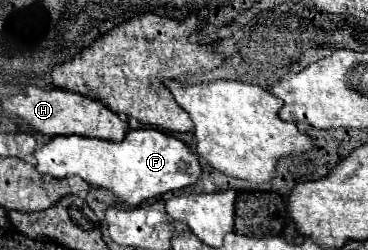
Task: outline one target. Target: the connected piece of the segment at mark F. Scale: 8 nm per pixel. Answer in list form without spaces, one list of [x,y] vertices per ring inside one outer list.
[[[130,129],[120,143],[90,139],[90,137],[52,137],[48,143],[34,151],[36,171],[64,179],[70,175],[82,177],[88,185],[106,189],[124,207],[138,207],[142,201],[160,197],[168,191],[184,189],[198,181],[198,157],[176,137],[158,129]]]

